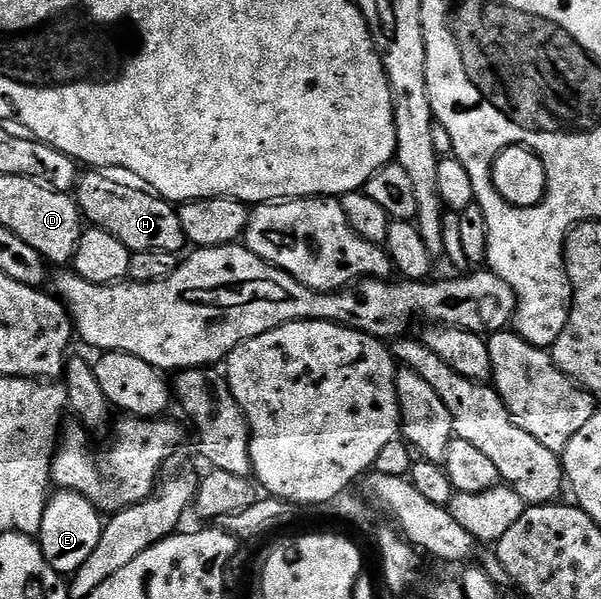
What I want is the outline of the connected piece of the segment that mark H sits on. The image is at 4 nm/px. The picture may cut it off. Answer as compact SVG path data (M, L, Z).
M90 170L79 179L76 185L76 203L79 212L93 227L112 234L131 253L144 250L164 250L175 254L187 247L184 226L180 226L178 208L170 201L155 196L153 192L133 183L121 184L118 180L109 180L102 170Z

